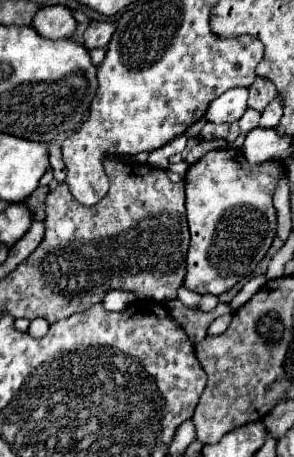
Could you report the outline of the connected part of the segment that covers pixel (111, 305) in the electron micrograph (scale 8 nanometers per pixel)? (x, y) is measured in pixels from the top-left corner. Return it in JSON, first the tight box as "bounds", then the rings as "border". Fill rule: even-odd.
{"bounds":[103,291,137,311],"border":[[[109,291],[103,299],[103,305],[109,311],[121,311],[125,307],[129,307],[133,301],[137,301],[137,295],[133,291]]]}

